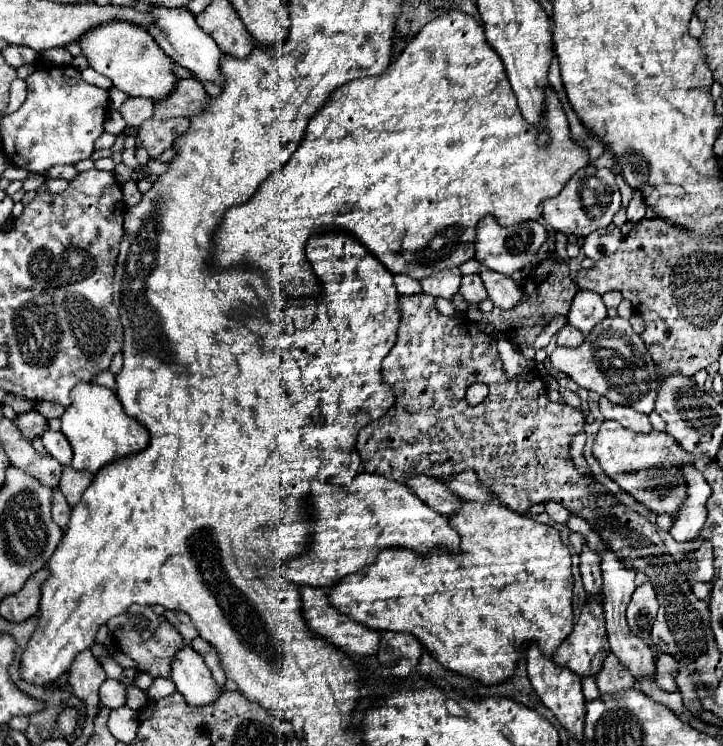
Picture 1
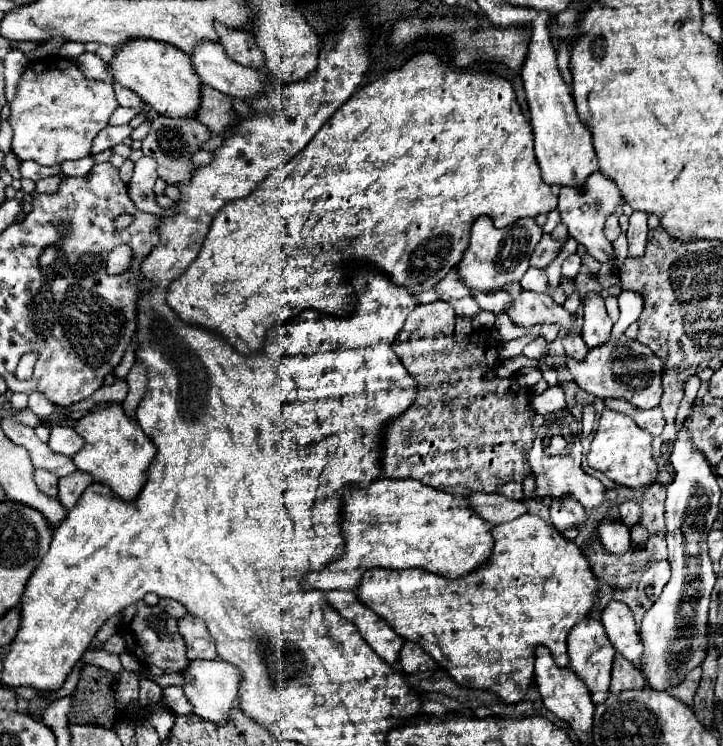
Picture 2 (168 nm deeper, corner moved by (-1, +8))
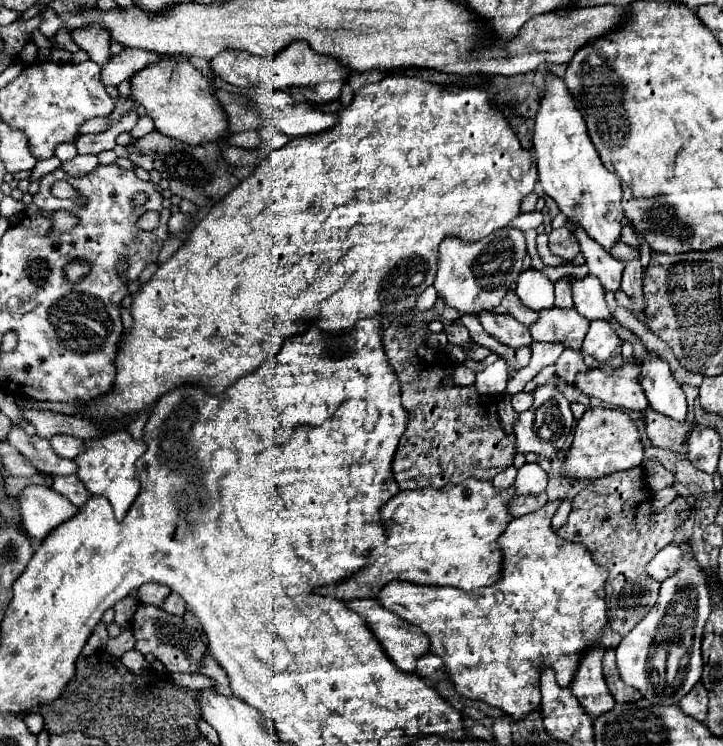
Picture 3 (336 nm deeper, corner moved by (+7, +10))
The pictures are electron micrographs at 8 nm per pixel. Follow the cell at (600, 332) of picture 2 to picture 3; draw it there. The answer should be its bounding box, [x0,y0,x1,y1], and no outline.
[581,321,621,361]

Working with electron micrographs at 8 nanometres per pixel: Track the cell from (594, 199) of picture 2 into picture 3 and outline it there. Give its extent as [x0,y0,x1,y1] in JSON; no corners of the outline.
[571,225,623,291]

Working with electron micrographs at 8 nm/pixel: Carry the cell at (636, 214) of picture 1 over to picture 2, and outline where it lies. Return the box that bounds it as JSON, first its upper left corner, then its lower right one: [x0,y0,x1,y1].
[627,211,647,259]

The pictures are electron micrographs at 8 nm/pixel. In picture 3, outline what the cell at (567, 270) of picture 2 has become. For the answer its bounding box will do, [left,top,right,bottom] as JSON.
[555,277,573,307]

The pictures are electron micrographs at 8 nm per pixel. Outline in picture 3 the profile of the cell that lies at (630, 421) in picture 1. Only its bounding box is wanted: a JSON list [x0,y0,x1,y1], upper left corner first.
[643,409,695,451]

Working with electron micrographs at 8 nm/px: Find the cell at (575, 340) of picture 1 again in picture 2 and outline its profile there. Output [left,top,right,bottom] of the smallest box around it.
[563,335,589,361]

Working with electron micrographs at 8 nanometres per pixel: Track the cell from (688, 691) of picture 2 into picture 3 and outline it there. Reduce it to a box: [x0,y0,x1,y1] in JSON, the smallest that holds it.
[679,683,707,721]

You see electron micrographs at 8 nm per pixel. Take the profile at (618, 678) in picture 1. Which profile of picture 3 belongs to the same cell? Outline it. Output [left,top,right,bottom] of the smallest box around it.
[607,675,641,701]

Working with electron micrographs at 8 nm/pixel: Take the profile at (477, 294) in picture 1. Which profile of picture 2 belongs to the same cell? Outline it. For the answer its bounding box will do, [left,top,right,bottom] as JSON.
[473,291,513,315]

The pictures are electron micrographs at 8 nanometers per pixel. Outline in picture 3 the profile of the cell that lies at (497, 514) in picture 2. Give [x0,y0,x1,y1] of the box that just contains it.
[507,495,547,517]

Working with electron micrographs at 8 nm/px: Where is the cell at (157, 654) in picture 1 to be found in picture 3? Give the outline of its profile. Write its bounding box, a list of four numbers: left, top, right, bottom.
[131,603,207,673]

